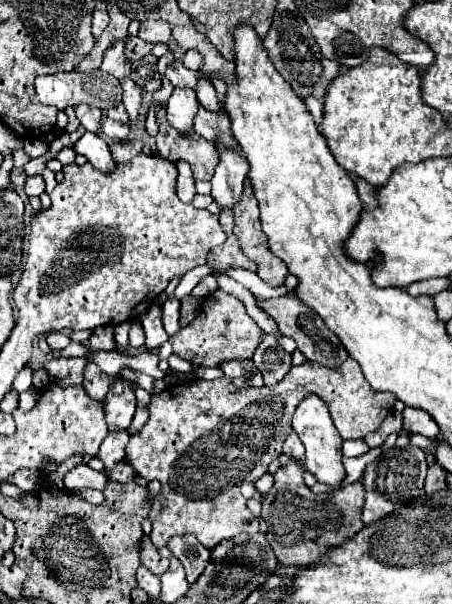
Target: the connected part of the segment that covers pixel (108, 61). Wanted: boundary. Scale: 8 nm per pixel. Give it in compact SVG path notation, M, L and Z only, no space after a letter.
M114 41L114 45L110 45L110 49L104 53L100 69L114 75L116 79L124 79L130 75L130 61L126 61L124 57L124 41Z

